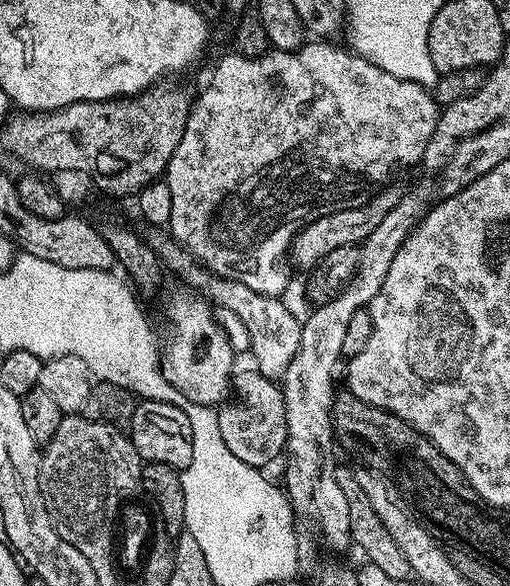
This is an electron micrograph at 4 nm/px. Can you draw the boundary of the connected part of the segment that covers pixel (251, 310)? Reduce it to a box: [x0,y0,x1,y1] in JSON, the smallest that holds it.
[158,237,301,381]

